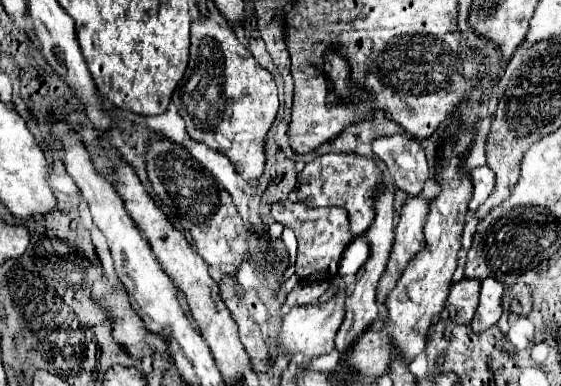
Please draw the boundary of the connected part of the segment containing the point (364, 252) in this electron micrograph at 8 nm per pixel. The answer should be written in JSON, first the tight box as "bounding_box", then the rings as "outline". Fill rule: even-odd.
{"bounding_box":[339,239,369,275],"outline":[[[353,239],[351,245],[347,245],[343,259],[339,263],[339,275],[355,275],[359,267],[369,257],[369,245],[365,239]]]}

